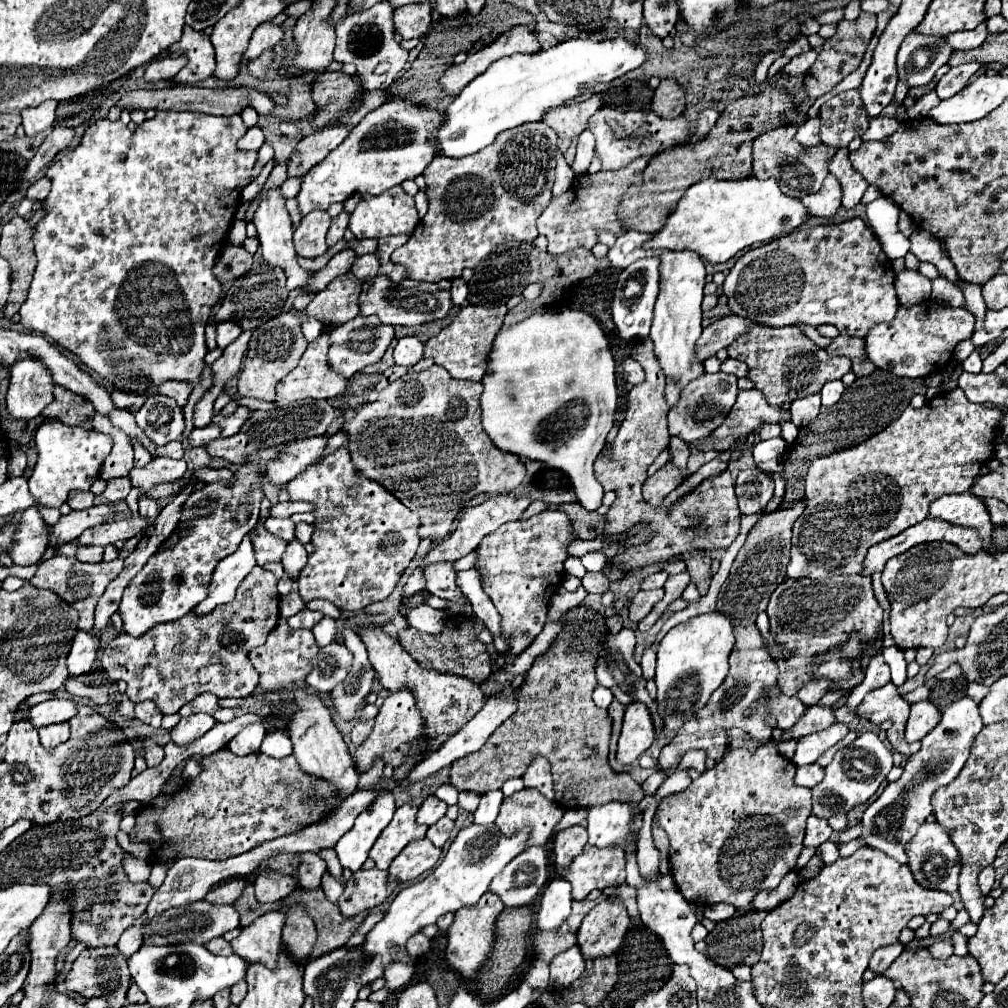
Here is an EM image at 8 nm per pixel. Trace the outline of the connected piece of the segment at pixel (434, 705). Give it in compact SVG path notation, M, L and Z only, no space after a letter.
M350 623L350 629L354 629L354 633L358 633L362 643L366 645L370 663L374 665L382 687L388 691L398 691L402 687L410 689L416 697L416 705L426 723L422 743L414 743L415 746L418 745L422 748L422 752L420 754L409 752L402 765L398 769L394 769L392 779L400 781L402 777L406 777L406 773L410 773L410 769L414 769L414 765L418 765L427 755L434 753L434 749L440 749L442 741L448 741L462 725L466 725L466 721L470 721L470 717L474 717L474 713L478 713L482 709L482 705L486 703L486 697L484 697L480 685L474 685L466 677L456 677L456 675L446 675L446 673L438 673L432 669L422 669L410 657L410 653L406 653L406 649L396 639L388 637L378 625Z

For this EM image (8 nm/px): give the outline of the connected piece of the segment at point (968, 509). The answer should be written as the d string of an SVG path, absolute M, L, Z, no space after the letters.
M960 493L960 495L942 495L930 505L930 517L942 517L948 523L974 527L982 535L982 541L992 547L992 521L986 509L984 499L976 497L974 493Z

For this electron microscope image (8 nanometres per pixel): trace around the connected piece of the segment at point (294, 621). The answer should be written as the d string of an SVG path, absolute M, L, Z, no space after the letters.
M302 609L300 613L296 613L294 617L290 617L290 619L288 619L288 625L290 625L292 629L302 629L302 627L310 629L310 627L312 627L314 623L318 623L322 617L324 617L324 613L320 613L320 611Z

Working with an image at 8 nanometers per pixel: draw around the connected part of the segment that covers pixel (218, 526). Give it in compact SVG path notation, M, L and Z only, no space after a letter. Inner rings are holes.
M278 447L260 449L246 461L246 465L240 467L240 471L234 473L230 483L208 483L190 495L182 507L180 519L180 525L186 525L186 529L176 531L180 539L170 549L154 553L124 591L118 613L128 635L142 637L142 633L150 631L154 625L176 621L190 613L206 597L214 567L224 557L232 555L238 549L242 537L248 535L258 523L260 503L264 499L262 477L266 463L274 461L278 453ZM178 575L180 581L174 581Z

